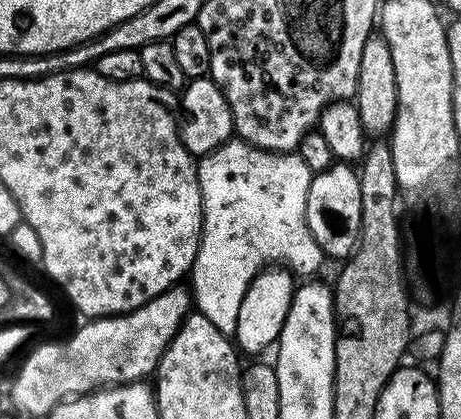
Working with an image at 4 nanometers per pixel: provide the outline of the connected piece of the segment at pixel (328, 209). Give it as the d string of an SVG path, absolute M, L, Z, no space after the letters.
M337 161L312 176L306 196L306 226L324 256L344 261L353 254L359 244L361 227L361 185L354 166Z

